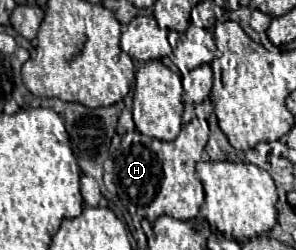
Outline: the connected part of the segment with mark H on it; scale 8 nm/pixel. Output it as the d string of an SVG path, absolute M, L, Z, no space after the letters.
M198 118L182 126L182 132L172 142L152 140L138 130L126 132L116 156L118 198L126 210L130 214L138 214L138 218L146 218L148 222L154 222L162 214L178 220L194 218L204 202L204 188L194 172L194 166L202 156L209 135L208 123Z

